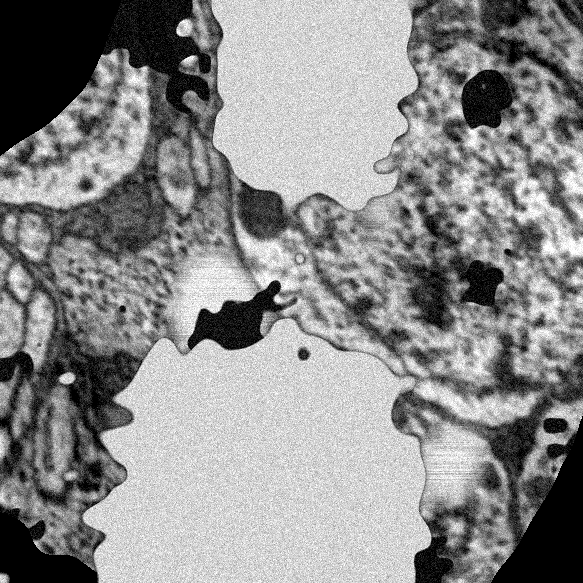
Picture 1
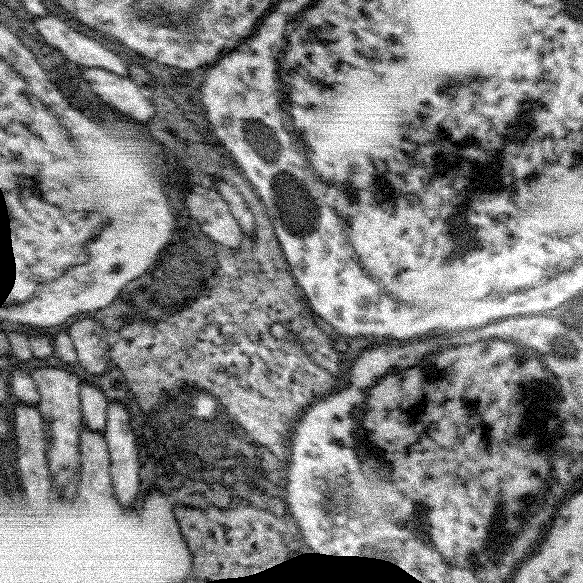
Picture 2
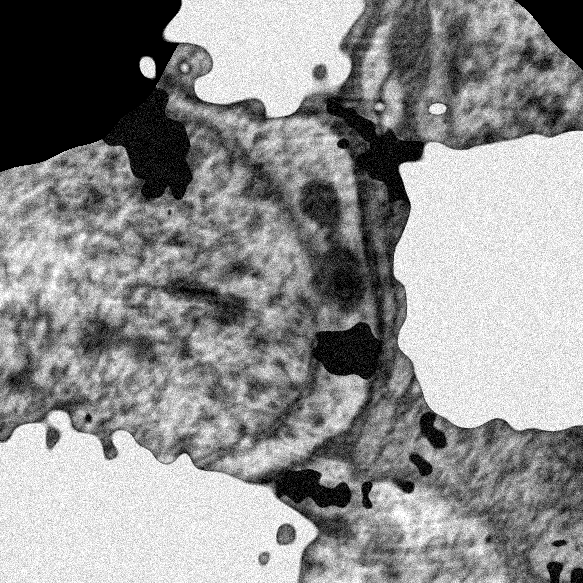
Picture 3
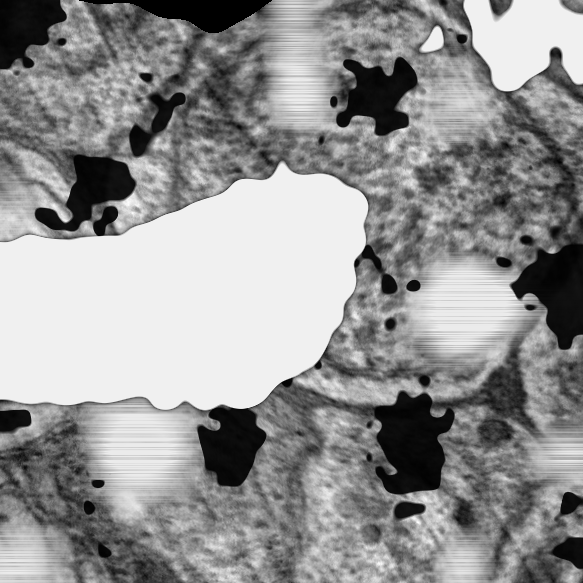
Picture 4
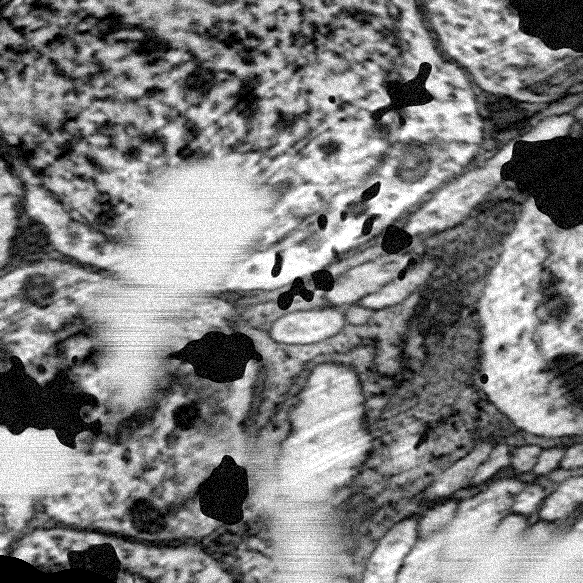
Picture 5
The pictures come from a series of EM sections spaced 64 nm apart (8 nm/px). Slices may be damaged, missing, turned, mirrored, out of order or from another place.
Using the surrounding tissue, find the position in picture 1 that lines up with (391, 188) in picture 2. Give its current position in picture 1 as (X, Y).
(374, 234)

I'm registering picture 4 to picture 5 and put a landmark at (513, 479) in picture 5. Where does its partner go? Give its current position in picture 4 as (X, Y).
(5, 504)

